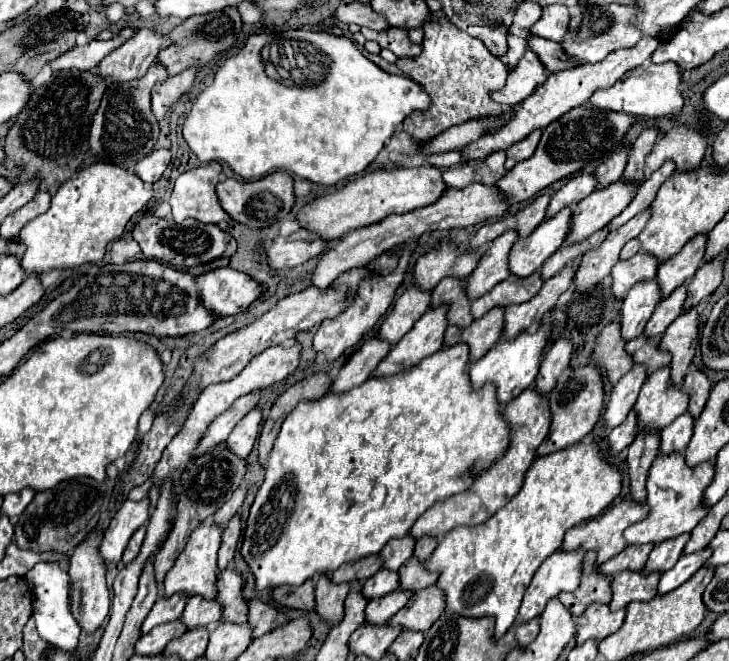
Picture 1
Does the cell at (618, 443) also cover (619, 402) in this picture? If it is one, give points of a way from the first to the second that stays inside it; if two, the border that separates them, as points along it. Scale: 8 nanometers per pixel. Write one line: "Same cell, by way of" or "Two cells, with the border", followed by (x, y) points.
Two cells, with the border (609, 430), (620, 426), (633, 409)

